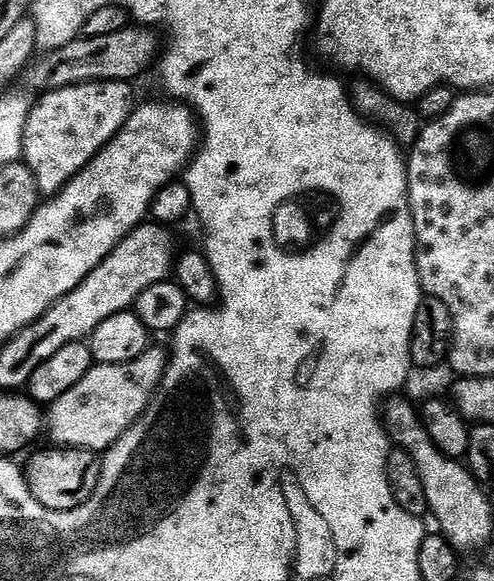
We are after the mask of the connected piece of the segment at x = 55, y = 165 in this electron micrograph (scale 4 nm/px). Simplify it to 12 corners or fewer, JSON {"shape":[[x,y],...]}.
{"shape":[[126,80],[56,88],[30,109],[22,159],[44,197],[127,125]]}

